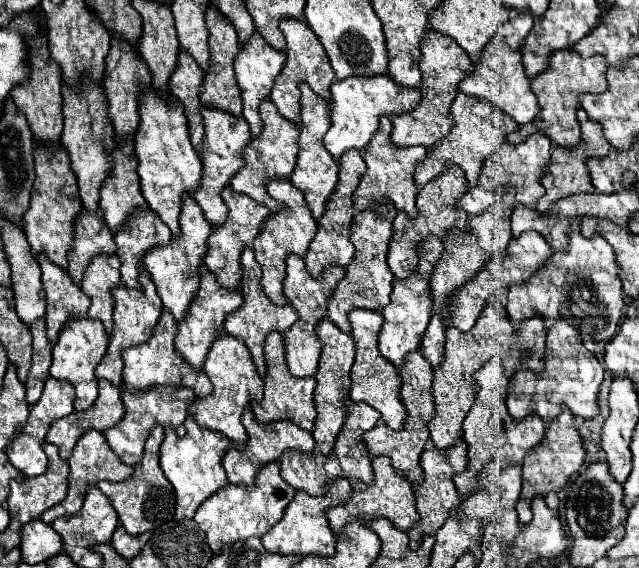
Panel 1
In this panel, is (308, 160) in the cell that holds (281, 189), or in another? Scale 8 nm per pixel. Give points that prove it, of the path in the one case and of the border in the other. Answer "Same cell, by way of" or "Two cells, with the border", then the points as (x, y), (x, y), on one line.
Two cells, with the border (289, 179), (295, 188), (303, 192), (304, 199), (307, 201), (308, 207), (317, 221)

